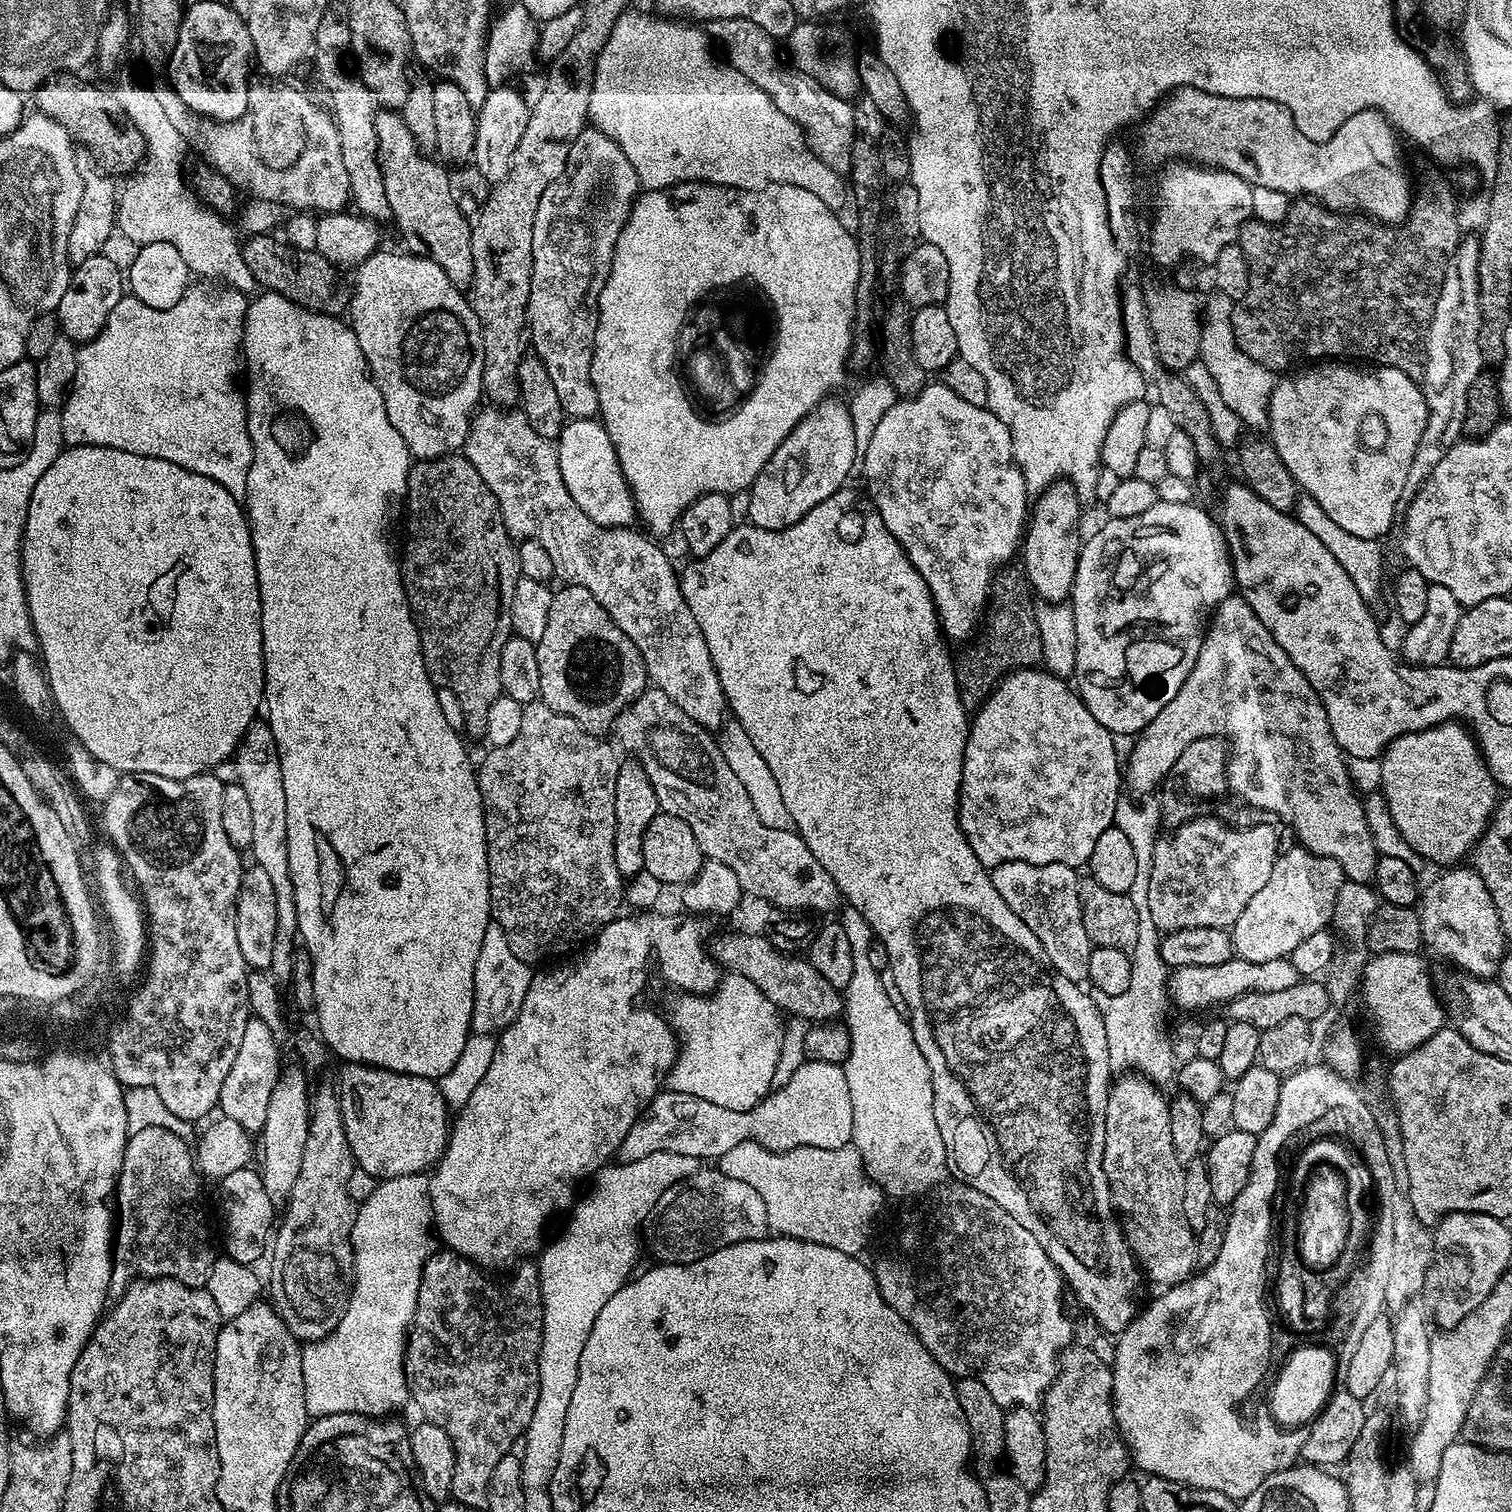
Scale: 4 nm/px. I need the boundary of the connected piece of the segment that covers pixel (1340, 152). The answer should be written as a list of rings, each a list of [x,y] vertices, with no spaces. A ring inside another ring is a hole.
[[[1173,88],[1161,99],[1160,103],[1143,117],[1144,125],[1140,128],[1140,156],[1148,164],[1167,165],[1169,162],[1191,162],[1205,168],[1225,168],[1230,174],[1238,174],[1248,184],[1253,186],[1267,186],[1270,190],[1282,190],[1290,198],[1315,198],[1324,207],[1332,209],[1333,212],[1345,214],[1363,214],[1371,219],[1378,220],[1382,224],[1399,224],[1408,218],[1408,209],[1412,207],[1414,195],[1414,184],[1408,181],[1408,168],[1404,165],[1404,156],[1400,153],[1400,144],[1396,141],[1397,129],[1391,119],[1385,116],[1377,108],[1367,108],[1354,118],[1346,118],[1338,130],[1329,140],[1314,142],[1294,126],[1294,118],[1286,106],[1278,102],[1270,102],[1270,98],[1222,98],[1218,94],[1206,94],[1197,88]]]

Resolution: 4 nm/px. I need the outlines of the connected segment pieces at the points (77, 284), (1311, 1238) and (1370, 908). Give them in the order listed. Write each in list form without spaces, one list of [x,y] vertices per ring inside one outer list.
[[[97,254],[79,261],[73,267],[72,277],[66,286],[66,294],[62,294],[62,302],[58,302],[54,313],[60,321],[60,330],[77,342],[92,340],[106,326],[106,318],[110,318],[110,310],[118,306],[118,302],[126,294],[126,276],[110,257]]]
[[[1327,1165],[1318,1167],[1308,1179],[1298,1214],[1302,1218],[1301,1258],[1309,1269],[1322,1272],[1324,1268],[1335,1267],[1336,1260],[1345,1253],[1350,1216],[1347,1186],[1343,1174]]]
[[[1345,879],[1344,885],[1338,890],[1338,898],[1334,898],[1334,914],[1330,925],[1334,938],[1334,958],[1330,958],[1330,966],[1324,976],[1333,1007],[1346,1005],[1359,991],[1370,959],[1368,935],[1377,907],[1378,893],[1371,883],[1363,884]]]

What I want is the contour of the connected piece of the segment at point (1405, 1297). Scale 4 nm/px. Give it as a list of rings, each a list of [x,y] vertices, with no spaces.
[[[1309,1062],[1303,1068],[1297,1068],[1295,1072],[1287,1073],[1281,1079],[1280,1093],[1278,1094],[1278,1106],[1274,1109],[1274,1118],[1266,1130],[1262,1130],[1256,1136],[1256,1145],[1254,1146],[1254,1154],[1250,1162],[1250,1172],[1246,1186],[1238,1194],[1238,1198],[1234,1198],[1234,1202],[1230,1205],[1230,1211],[1226,1216],[1224,1226],[1224,1237],[1222,1238],[1222,1250],[1218,1250],[1218,1258],[1214,1258],[1214,1262],[1208,1268],[1197,1271],[1195,1274],[1182,1281],[1180,1284],[1174,1284],[1163,1289],[1161,1296],[1156,1296],[1148,1305],[1141,1307],[1137,1311],[1136,1317],[1124,1327],[1123,1332],[1119,1333],[1116,1344],[1116,1353],[1110,1356],[1110,1367],[1112,1369],[1112,1409],[1114,1410],[1114,1418],[1116,1424],[1120,1427],[1120,1434],[1124,1437],[1124,1443],[1128,1446],[1130,1460],[1133,1465],[1136,1464],[1144,1471],[1144,1474],[1161,1476],[1167,1480],[1173,1480],[1176,1484],[1186,1484],[1190,1488],[1201,1488],[1202,1490],[1218,1490],[1218,1494],[1226,1494],[1234,1502],[1245,1500],[1250,1494],[1254,1494],[1254,1490],[1258,1490],[1258,1486],[1262,1486],[1262,1482],[1270,1474],[1279,1472],[1282,1468],[1291,1468],[1300,1456],[1300,1447],[1304,1444],[1305,1433],[1298,1428],[1283,1428],[1274,1423],[1271,1419],[1250,1420],[1250,1412],[1246,1409],[1246,1400],[1248,1392],[1256,1384],[1256,1378],[1262,1376],[1266,1372],[1268,1364],[1268,1316],[1264,1313],[1264,1247],[1268,1244],[1268,1239],[1273,1239],[1274,1230],[1270,1226],[1270,1220],[1274,1215],[1272,1209],[1272,1199],[1276,1196],[1276,1187],[1278,1189],[1282,1184],[1282,1170],[1276,1165],[1276,1155],[1284,1148],[1284,1143],[1291,1138],[1295,1132],[1303,1130],[1307,1124],[1312,1124],[1315,1120],[1320,1120],[1327,1113],[1332,1113],[1335,1108],[1346,1110],[1350,1116],[1344,1130],[1348,1141],[1351,1145],[1358,1144],[1358,1154],[1362,1159],[1363,1165],[1370,1171],[1371,1183],[1373,1191],[1376,1190],[1376,1198],[1378,1206],[1386,1213],[1390,1214],[1390,1220],[1375,1221],[1374,1227],[1371,1229],[1370,1243],[1366,1248],[1368,1254],[1368,1273],[1364,1276],[1364,1297],[1360,1300],[1360,1305],[1356,1308],[1356,1317],[1352,1320],[1352,1325],[1348,1328],[1348,1333],[1344,1336],[1344,1341],[1338,1347],[1338,1354],[1341,1359],[1346,1360],[1351,1352],[1351,1346],[1356,1344],[1362,1338],[1366,1326],[1370,1326],[1370,1322],[1374,1322],[1374,1318],[1378,1318],[1385,1311],[1385,1304],[1393,1310],[1399,1312],[1407,1307],[1415,1295],[1416,1297],[1423,1291],[1425,1282],[1425,1270],[1427,1270],[1432,1262],[1433,1242],[1431,1231],[1427,1225],[1424,1225],[1417,1215],[1414,1214],[1413,1206],[1410,1204],[1408,1187],[1405,1179],[1400,1177],[1399,1171],[1394,1168],[1394,1158],[1386,1150],[1385,1139],[1382,1138],[1381,1128],[1377,1124],[1377,1120],[1373,1116],[1372,1107],[1368,1103],[1365,1095],[1356,1090],[1355,1084],[1351,1079],[1339,1076],[1333,1068],[1329,1068],[1327,1063]]]

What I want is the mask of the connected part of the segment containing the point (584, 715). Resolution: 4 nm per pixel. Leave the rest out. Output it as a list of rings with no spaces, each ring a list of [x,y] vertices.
[[[564,584],[561,589],[561,592],[557,591],[552,597],[550,619],[546,621],[546,630],[542,634],[542,638],[535,644],[536,653],[538,654],[538,671],[542,678],[539,699],[546,706],[550,706],[550,710],[558,710],[558,714],[566,714],[566,718],[574,718],[574,722],[578,722],[578,726],[582,726],[598,737],[603,737],[613,731],[616,719],[620,717],[622,710],[626,710],[649,687],[648,671],[642,662],[642,654],[638,654],[638,646],[634,646],[634,642],[630,642],[630,638],[626,638],[626,634],[622,634],[622,630],[618,630],[614,618],[610,618],[610,614],[606,614],[602,602],[598,602],[598,598],[594,598],[594,594],[590,594],[590,590],[586,590],[586,586]]]

